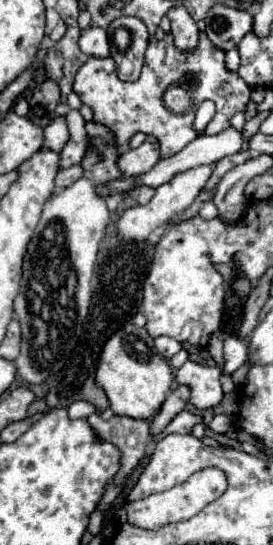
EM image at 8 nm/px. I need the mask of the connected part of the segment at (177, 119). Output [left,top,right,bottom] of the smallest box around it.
[73,32,251,158]

